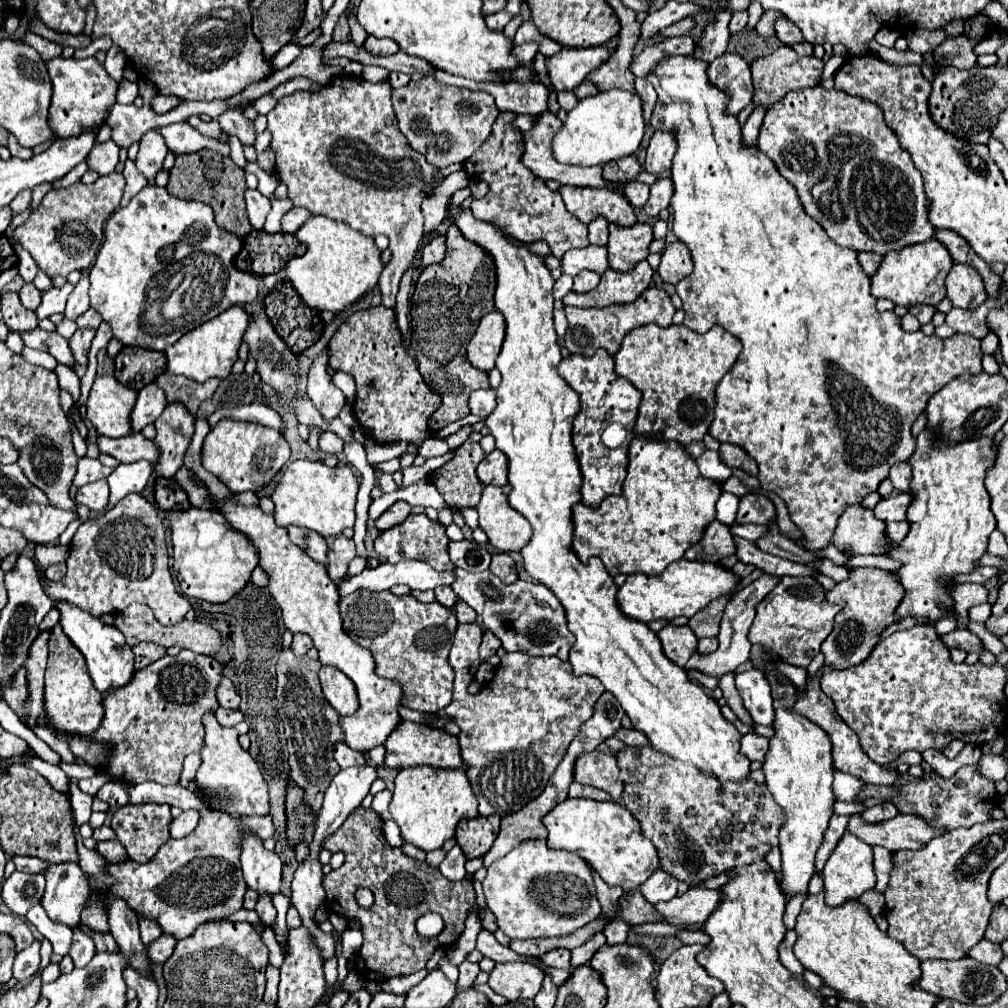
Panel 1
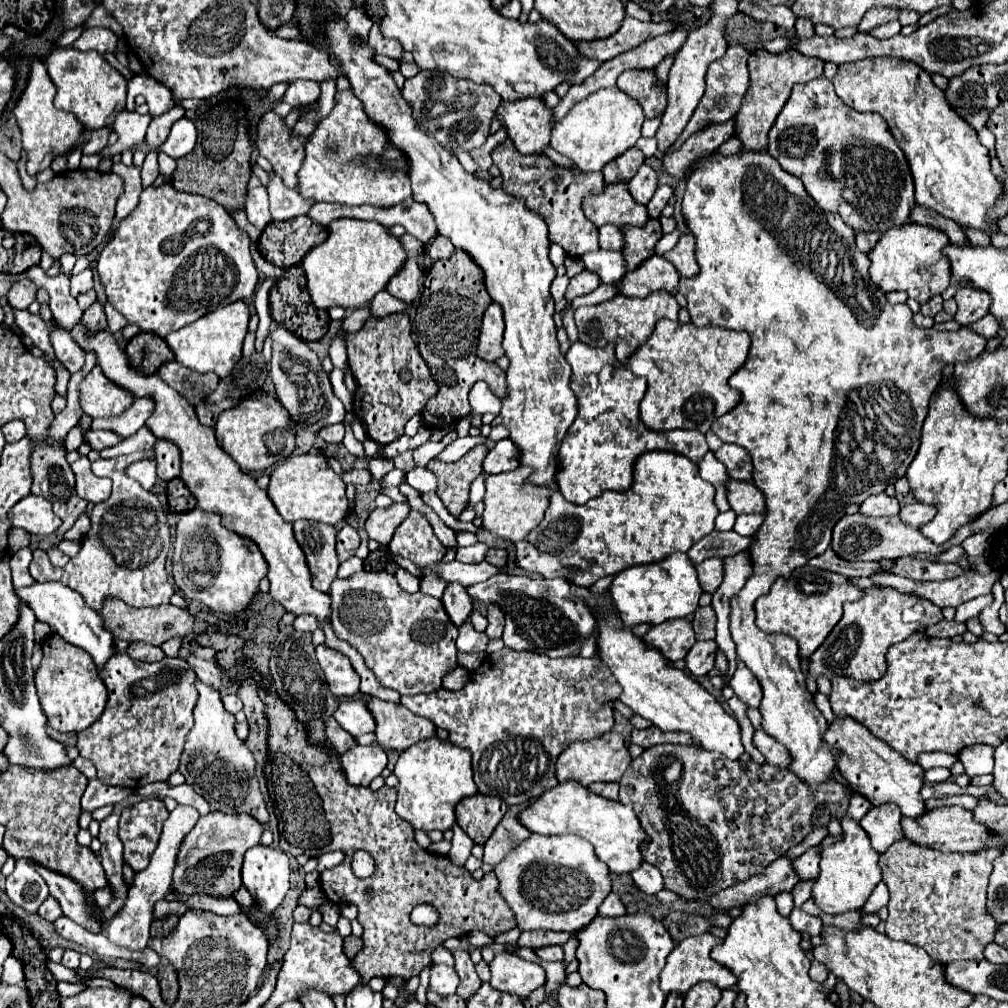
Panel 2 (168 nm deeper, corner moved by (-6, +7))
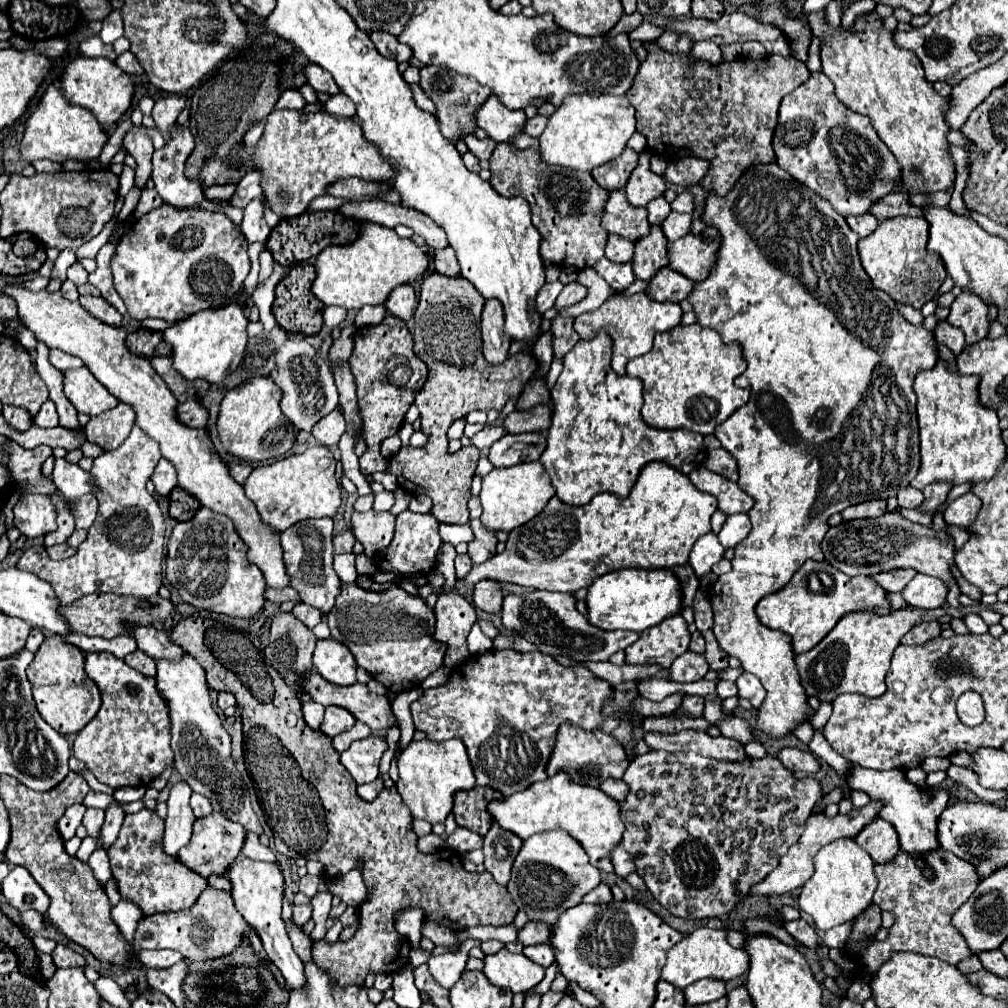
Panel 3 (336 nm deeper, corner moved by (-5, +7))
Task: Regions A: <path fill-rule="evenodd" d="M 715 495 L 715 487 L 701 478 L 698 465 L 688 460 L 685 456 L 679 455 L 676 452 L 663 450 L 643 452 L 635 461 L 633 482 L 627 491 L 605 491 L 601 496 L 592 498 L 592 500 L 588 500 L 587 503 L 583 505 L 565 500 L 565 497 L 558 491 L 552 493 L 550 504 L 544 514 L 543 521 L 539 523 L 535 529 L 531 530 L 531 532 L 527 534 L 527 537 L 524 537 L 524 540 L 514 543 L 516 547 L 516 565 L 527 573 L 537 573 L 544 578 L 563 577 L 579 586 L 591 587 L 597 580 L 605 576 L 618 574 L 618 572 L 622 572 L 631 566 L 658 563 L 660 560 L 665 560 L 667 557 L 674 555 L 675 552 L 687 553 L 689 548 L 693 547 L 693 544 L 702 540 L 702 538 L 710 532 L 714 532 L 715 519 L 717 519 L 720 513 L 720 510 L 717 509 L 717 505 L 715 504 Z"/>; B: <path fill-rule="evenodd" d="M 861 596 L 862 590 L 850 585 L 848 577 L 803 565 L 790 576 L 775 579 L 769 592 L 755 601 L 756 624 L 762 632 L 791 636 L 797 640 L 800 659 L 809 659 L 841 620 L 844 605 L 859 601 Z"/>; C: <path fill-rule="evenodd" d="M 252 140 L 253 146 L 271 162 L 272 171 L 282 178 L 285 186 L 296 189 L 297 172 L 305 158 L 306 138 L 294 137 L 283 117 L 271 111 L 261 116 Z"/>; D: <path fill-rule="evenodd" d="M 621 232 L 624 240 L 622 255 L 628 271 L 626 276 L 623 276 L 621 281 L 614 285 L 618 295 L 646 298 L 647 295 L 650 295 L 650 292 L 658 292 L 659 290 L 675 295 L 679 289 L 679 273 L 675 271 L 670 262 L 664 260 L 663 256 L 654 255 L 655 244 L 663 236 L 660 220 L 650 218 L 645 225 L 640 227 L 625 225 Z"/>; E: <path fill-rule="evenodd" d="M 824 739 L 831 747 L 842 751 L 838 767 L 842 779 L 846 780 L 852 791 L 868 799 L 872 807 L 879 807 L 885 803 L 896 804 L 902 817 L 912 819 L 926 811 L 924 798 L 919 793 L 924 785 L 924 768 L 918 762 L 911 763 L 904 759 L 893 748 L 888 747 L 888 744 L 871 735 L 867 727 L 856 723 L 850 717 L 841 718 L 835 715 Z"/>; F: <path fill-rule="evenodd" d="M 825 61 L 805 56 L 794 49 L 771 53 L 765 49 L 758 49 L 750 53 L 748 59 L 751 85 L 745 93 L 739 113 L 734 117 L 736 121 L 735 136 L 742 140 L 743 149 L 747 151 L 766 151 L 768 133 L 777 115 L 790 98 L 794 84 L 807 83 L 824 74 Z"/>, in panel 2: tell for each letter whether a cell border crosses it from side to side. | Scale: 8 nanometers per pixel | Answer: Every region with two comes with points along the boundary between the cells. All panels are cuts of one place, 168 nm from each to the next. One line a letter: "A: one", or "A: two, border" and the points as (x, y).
A: one
B: one
C: one
D: two, border (653, 255), (640, 264), (628, 271)
E: one
F: one

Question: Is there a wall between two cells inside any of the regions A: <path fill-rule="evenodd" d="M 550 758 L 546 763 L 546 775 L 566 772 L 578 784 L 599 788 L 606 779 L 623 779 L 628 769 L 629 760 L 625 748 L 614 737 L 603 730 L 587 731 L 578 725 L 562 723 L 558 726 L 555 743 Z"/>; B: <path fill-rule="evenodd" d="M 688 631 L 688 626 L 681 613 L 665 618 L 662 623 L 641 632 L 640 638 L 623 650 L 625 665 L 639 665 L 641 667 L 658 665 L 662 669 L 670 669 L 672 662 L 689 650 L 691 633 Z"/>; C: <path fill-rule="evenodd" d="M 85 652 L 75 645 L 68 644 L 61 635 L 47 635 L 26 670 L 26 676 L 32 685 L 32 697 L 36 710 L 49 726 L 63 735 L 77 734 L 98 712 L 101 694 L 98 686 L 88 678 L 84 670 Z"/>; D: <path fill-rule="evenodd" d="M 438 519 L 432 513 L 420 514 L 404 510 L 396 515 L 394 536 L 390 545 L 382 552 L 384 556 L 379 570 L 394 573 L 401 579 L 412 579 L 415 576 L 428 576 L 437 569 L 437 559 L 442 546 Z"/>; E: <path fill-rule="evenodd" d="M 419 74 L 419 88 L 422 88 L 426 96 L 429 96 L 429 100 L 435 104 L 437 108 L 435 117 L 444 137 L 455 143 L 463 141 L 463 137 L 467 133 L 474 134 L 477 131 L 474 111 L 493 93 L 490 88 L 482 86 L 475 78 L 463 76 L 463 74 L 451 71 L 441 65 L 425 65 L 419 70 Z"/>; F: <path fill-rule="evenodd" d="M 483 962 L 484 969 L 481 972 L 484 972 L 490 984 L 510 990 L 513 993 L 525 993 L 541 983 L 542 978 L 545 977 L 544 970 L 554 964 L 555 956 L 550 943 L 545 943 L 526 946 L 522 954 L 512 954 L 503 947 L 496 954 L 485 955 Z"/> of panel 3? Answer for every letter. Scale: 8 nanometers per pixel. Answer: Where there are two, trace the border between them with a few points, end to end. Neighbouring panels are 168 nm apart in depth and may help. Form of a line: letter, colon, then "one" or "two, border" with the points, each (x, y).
A: one
B: one
C: one
D: one
E: one
F: two, border (523, 952), (529, 959), (538, 963), (544, 969)

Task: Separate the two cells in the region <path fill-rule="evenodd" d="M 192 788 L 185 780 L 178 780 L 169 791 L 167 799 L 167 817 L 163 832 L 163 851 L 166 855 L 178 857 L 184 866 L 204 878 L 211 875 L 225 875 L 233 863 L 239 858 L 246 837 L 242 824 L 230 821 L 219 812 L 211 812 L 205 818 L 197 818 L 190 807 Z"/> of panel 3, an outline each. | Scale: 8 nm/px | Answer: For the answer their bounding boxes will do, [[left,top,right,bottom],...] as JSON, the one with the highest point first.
[[163,780,197,857],[178,811,246,878]]

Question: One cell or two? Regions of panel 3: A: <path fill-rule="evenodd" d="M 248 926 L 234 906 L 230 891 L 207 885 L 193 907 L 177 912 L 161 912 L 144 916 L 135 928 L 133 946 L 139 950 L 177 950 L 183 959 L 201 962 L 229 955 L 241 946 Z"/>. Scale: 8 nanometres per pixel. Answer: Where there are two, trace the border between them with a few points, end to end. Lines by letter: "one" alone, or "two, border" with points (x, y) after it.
A: one

